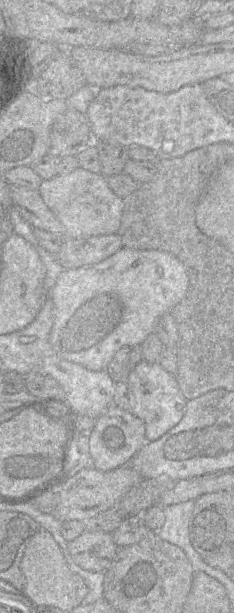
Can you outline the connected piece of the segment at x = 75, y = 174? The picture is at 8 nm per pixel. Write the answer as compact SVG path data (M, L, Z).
M77 167L69 174L43 180L38 190L45 204L63 225L65 238L115 234L120 227L124 199L110 189L107 177L101 173Z

